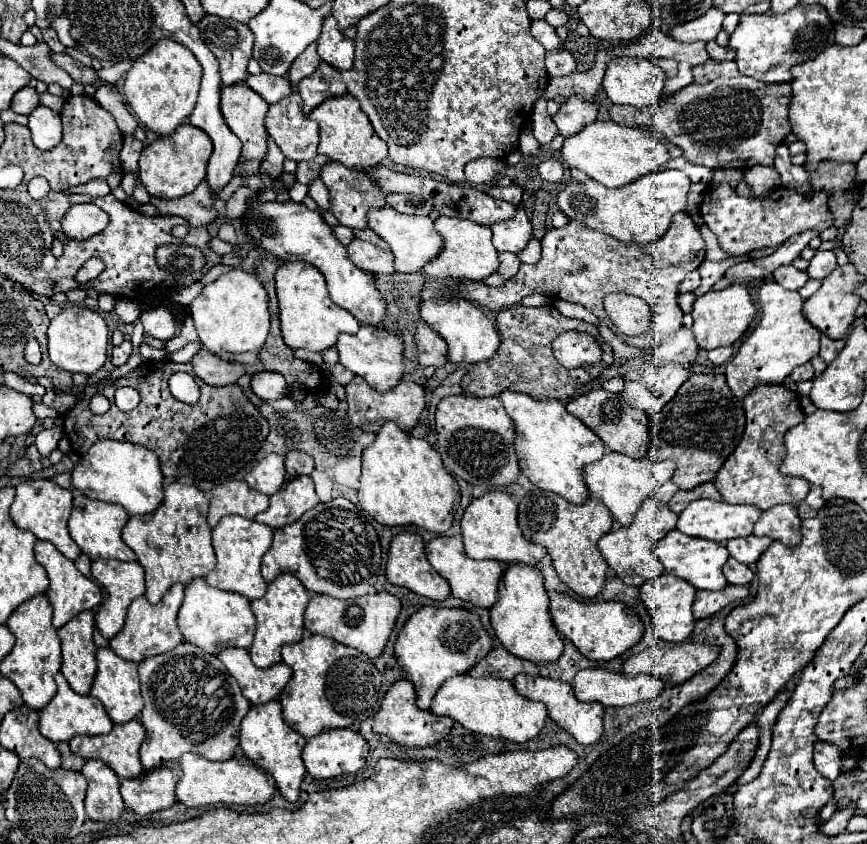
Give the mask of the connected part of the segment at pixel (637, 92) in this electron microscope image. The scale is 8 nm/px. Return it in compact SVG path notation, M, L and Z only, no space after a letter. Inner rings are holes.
M614 57L604 73L602 87L612 103L650 107L664 89L666 73L648 59Z

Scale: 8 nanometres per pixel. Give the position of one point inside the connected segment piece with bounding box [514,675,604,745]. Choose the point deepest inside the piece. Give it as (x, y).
(583, 721)

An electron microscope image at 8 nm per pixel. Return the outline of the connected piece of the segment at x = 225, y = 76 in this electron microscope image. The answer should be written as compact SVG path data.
M214 15L202 17L198 27L202 41L220 63L222 85L242 83L248 75L246 65L252 57L252 31L238 21Z

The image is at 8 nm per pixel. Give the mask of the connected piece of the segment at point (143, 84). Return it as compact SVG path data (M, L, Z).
M160 39L150 51L138 57L132 69L126 73L124 95L146 129L152 129L158 135L170 135L190 117L196 105L200 79L202 65L198 59L194 59L192 51L172 39Z

